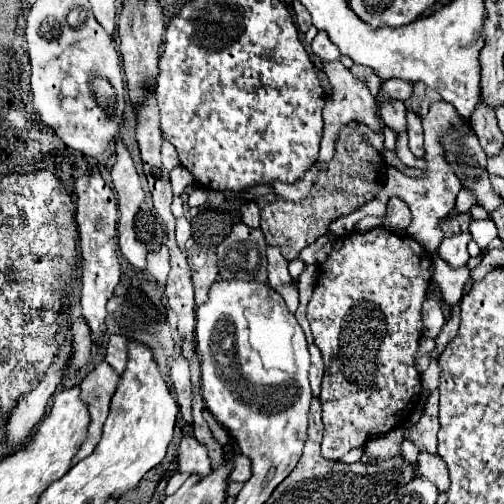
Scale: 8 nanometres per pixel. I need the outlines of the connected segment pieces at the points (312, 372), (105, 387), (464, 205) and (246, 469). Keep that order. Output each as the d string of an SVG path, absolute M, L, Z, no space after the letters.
M315 344L309 346L309 354L311 354L311 368L309 368L311 394L317 398L319 390L321 390L321 378L323 378L323 360L321 360L321 352Z
M105 362L97 364L95 370L89 372L85 376L85 380L79 384L79 388L81 388L81 400L89 408L91 422L89 422L89 428L87 428L87 438L81 444L79 452L75 454L73 464L77 464L79 460L83 460L85 456L89 456L95 450L95 446L99 444L101 432L103 432L103 422L107 418L109 402L111 402L111 396L113 396L117 384L119 384L117 372L113 372L109 368L109 364L105 364Z
M462 188L457 195L455 209L458 214L462 214L467 212L469 208L476 203L477 201L475 200L473 193L470 190L467 190L467 188Z
M237 454L235 456L235 468L231 472L231 480L243 484L243 480L247 480L247 476L251 476L251 460L243 454Z

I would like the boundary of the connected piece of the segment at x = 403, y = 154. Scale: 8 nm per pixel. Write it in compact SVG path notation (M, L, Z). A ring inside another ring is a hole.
M403 134L403 136L397 136L397 144L395 144L395 154L397 154L397 158L405 164L405 166L413 166L413 168L421 168L423 170L423 164L425 164L425 160L421 158L421 160L417 160L413 154L411 154L411 150L409 150L409 146L407 146L407 134Z

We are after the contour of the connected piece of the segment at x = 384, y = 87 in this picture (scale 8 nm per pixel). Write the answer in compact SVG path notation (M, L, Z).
M391 78L387 82L381 84L381 92L379 92L379 100L389 100L389 98L403 98L407 100L413 94L413 84L407 80L397 80Z

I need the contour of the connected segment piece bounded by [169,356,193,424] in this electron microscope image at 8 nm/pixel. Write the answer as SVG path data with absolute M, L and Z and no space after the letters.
M183 356L175 358L171 364L171 382L177 394L177 404L179 404L179 412L183 416L183 420L187 424L193 424L193 416L191 416L191 380L189 380L189 366L187 360Z

